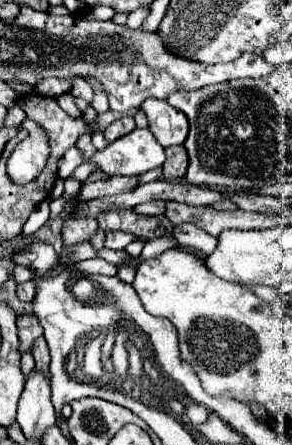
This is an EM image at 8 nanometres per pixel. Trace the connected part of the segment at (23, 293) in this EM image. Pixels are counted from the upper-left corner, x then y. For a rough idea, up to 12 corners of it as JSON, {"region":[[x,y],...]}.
{"region":[[36,282],[18,284],[16,296],[22,302],[34,298]]}

